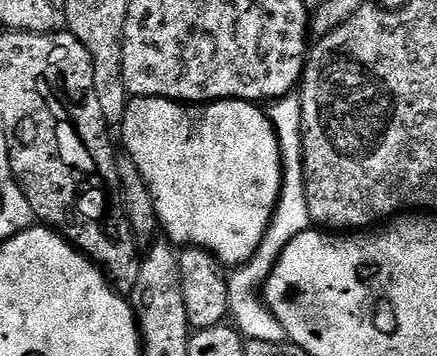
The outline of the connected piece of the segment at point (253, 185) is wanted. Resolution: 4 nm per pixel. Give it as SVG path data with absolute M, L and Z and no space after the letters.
M135 97L127 103L120 133L125 156L140 167L148 191L152 191L161 232L175 246L206 249L227 267L243 265L254 254L282 194L282 152L265 108L253 101L183 103Z

